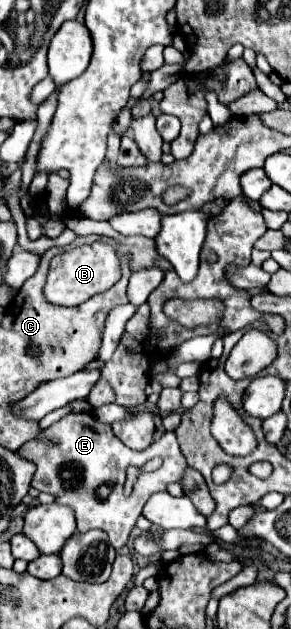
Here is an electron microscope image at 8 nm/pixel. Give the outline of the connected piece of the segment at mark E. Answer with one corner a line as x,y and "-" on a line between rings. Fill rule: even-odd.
85,412
69,414
53,424
49,440
53,440
53,444
31,440
17,450
21,458
37,466
31,486
39,492
53,494
59,504
67,504
69,508
73,508
79,532
89,532
93,528
105,530
109,544
116,550
127,544
129,532
133,530
147,498
155,492
165,492
167,484
179,482
183,470
187,468
187,462
179,450
173,432
165,432
151,446
137,452
127,448
119,438
115,438
109,424
103,424
95,416
-
155,456
163,458
163,466
155,472
139,472
133,484
133,494
125,498
123,486
127,480
127,468
141,468
147,460

